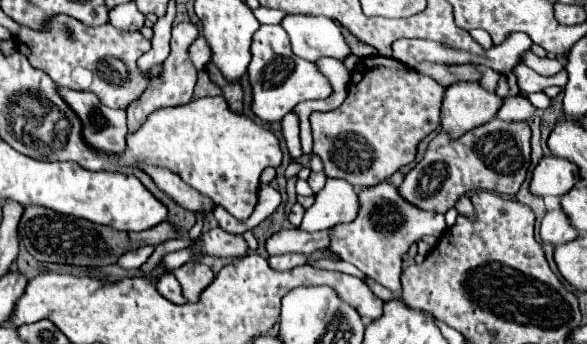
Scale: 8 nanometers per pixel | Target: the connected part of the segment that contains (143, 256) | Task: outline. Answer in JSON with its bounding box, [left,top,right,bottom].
[118,246,155,269]

